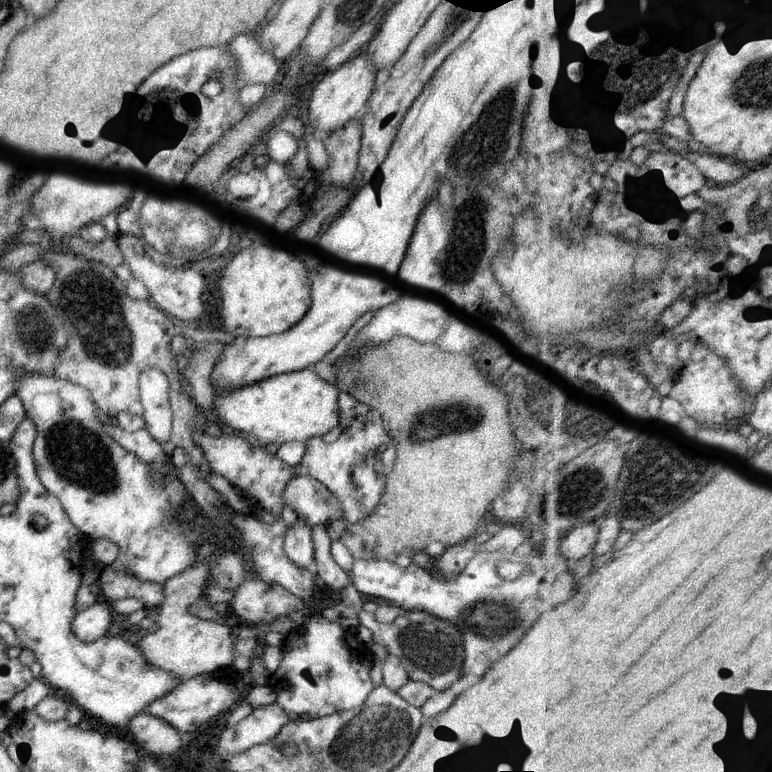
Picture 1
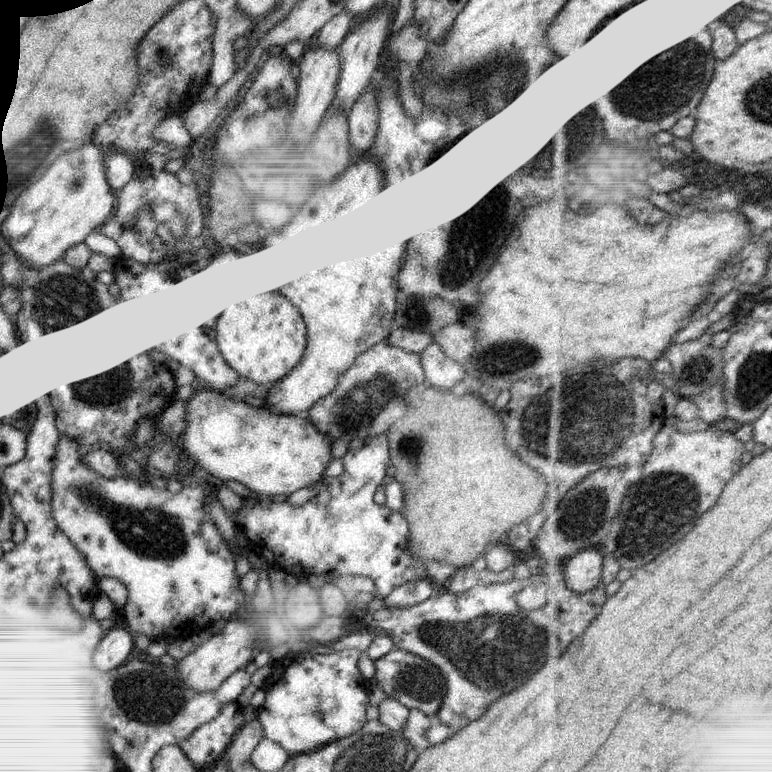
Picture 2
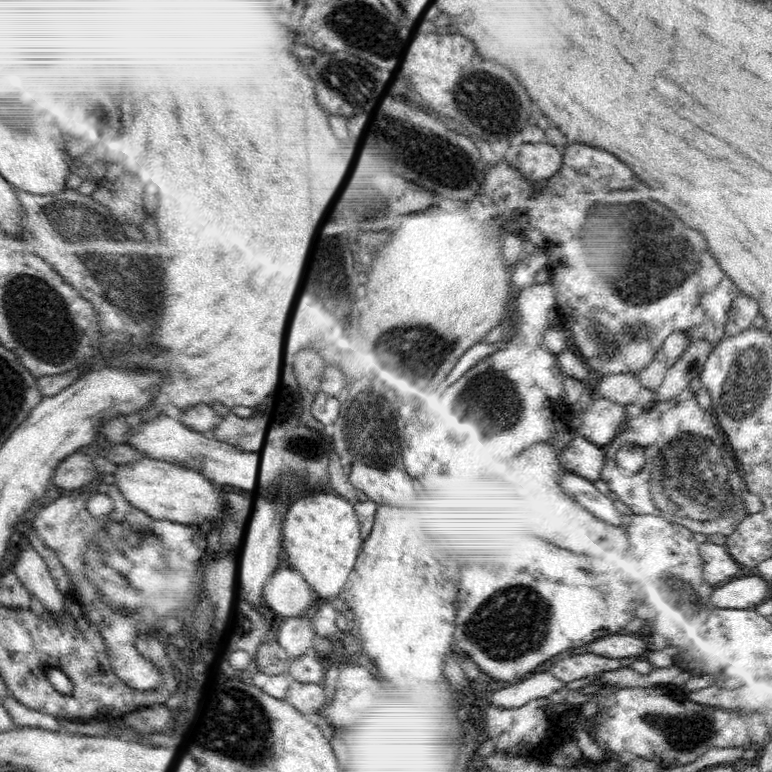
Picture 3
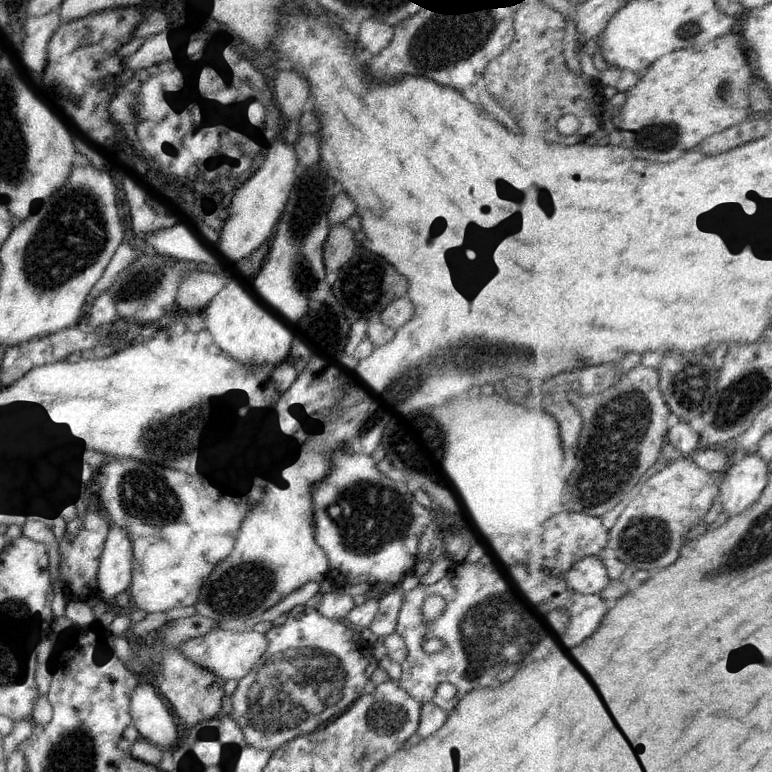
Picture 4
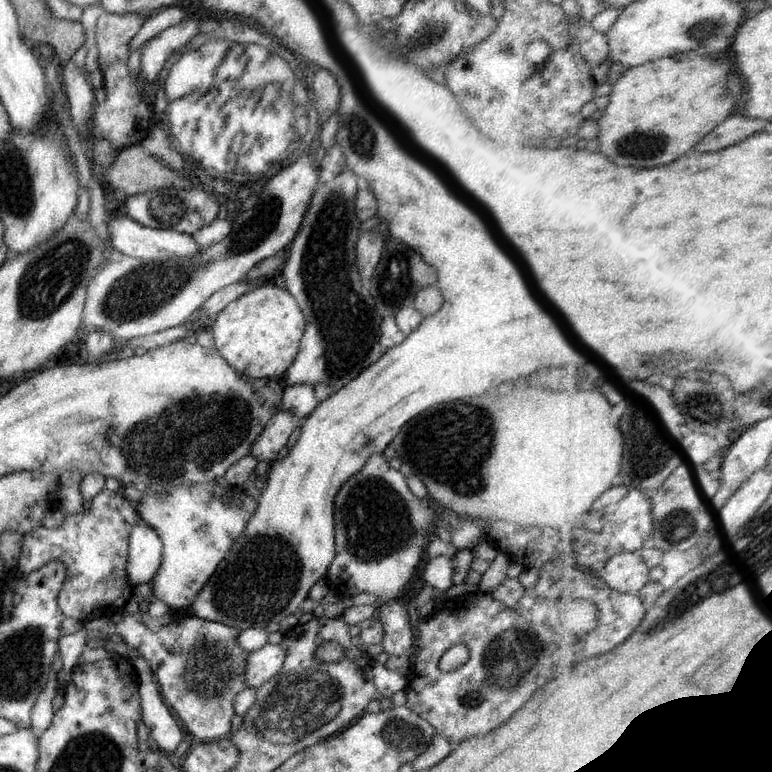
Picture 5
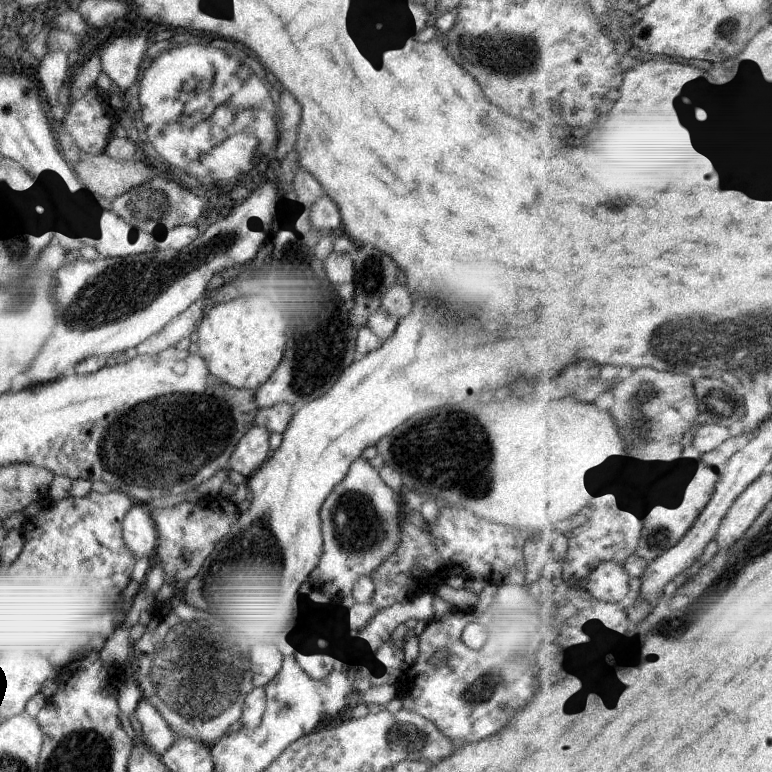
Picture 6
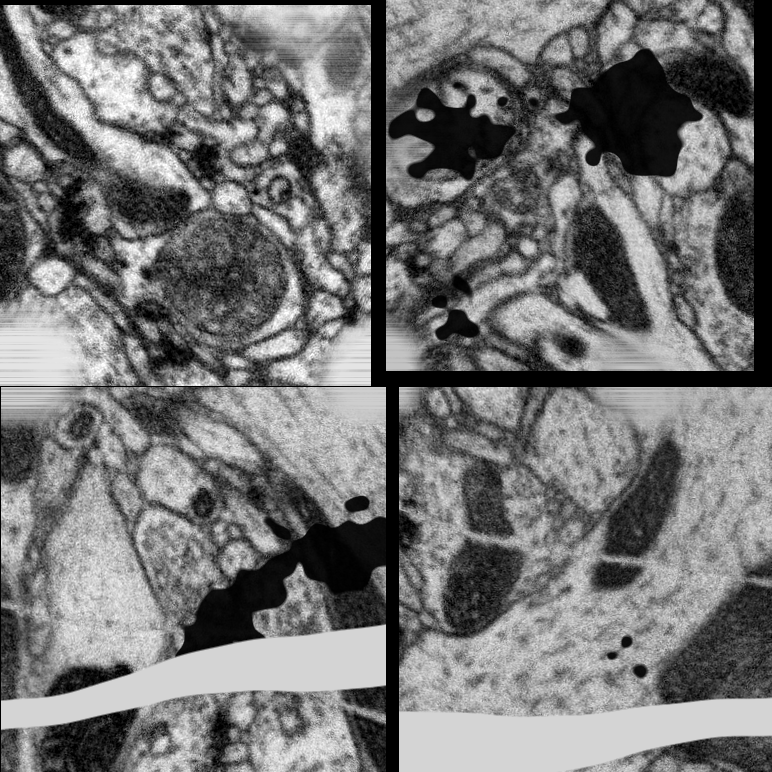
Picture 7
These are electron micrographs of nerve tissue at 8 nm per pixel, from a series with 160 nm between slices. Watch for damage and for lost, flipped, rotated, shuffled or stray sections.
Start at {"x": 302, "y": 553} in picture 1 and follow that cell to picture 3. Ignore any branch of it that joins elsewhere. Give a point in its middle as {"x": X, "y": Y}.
{"x": 583, "y": 459}

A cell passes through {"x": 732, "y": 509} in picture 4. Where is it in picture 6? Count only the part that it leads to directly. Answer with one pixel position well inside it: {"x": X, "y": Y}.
{"x": 747, "y": 508}

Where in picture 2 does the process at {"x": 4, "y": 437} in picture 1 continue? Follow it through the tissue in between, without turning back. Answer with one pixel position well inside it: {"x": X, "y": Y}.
{"x": 3, "y": 446}

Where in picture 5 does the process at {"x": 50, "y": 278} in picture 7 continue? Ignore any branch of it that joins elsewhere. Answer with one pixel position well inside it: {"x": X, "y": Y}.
{"x": 144, "y": 558}

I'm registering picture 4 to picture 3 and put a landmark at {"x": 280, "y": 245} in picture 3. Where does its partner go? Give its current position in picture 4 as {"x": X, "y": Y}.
{"x": 536, "y": 272}

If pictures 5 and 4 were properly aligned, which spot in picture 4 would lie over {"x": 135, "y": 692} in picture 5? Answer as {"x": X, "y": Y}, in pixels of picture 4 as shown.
{"x": 121, "y": 678}

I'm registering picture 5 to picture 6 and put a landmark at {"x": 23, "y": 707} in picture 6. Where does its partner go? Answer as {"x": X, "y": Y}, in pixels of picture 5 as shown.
{"x": 33, "y": 711}

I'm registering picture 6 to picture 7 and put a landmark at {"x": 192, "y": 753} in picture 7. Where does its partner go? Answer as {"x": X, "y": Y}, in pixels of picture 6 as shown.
{"x": 464, "y": 561}

